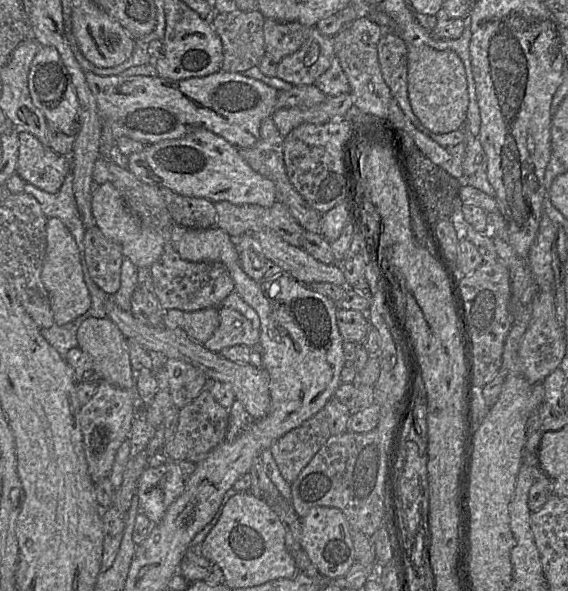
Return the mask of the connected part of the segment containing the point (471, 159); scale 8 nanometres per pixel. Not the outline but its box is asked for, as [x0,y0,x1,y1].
[462,130,496,198]

